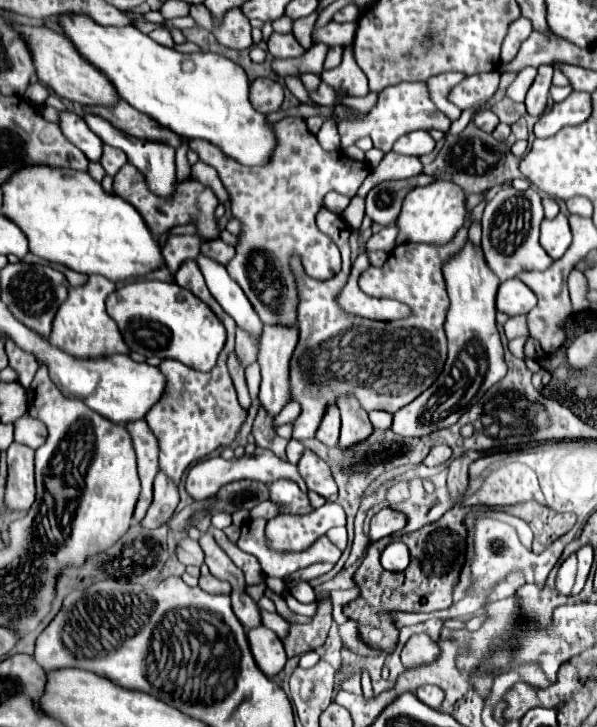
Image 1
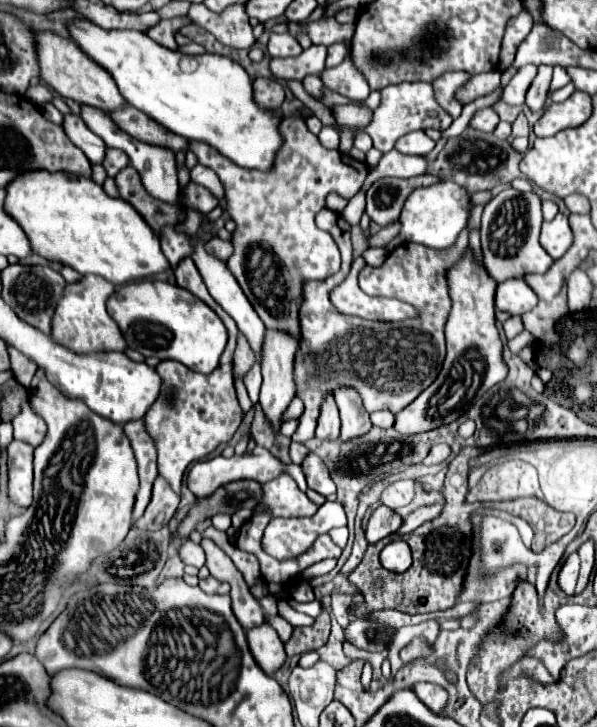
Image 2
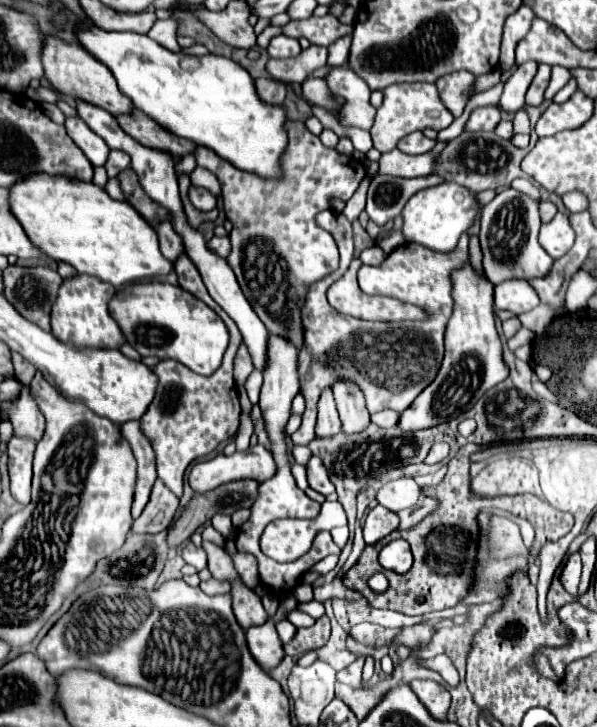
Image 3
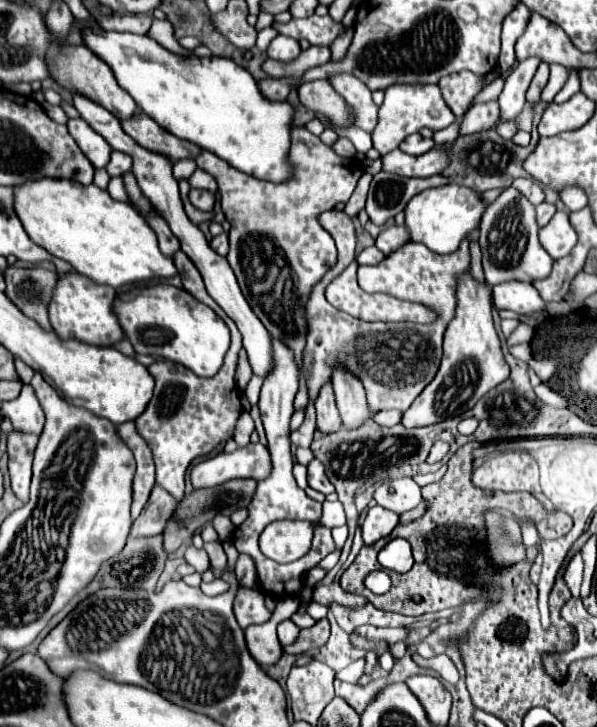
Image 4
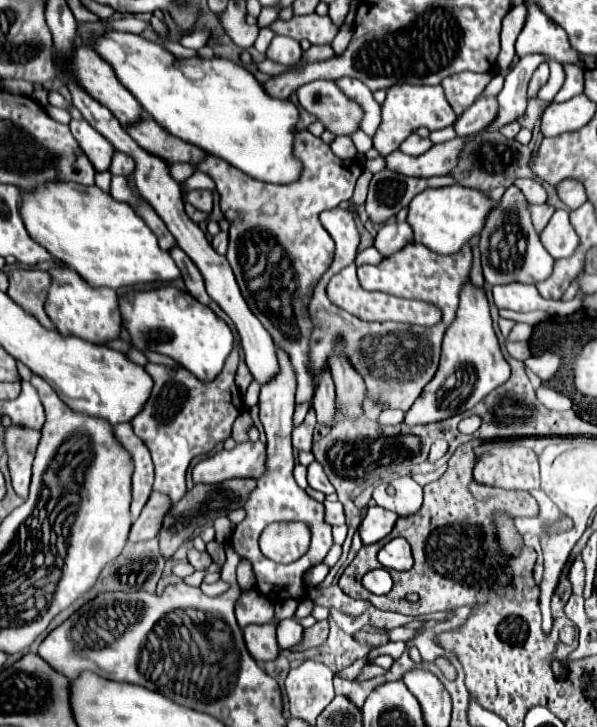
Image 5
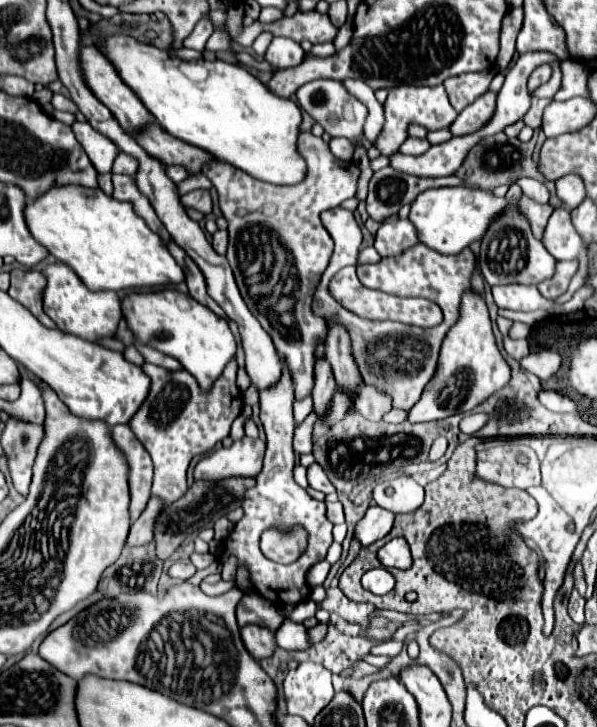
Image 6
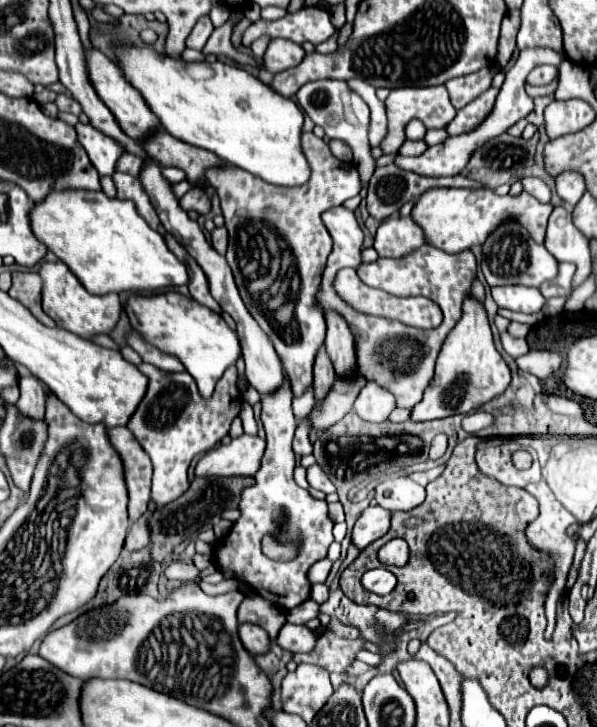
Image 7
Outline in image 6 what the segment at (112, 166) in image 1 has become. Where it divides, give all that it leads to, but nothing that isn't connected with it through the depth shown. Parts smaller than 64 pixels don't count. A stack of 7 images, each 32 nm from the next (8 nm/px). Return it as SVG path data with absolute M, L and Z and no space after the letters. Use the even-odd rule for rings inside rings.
M120 152L118 158L116 158L116 162L114 162L112 172L120 172L120 174L128 174L128 176L136 176L136 172L138 172L138 160L136 160L134 156L130 156L130 154Z

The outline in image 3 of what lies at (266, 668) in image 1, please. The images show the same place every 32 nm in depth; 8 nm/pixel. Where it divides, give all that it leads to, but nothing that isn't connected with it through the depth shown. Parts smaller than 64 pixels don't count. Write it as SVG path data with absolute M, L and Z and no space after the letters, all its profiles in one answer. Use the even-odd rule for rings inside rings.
M288 597L281 601L277 612L270 617L262 626L252 626L246 630L246 642L248 648L254 656L254 660L268 672L270 668L278 666L280 660L284 658L282 642L278 638L275 624L286 619L287 614L296 609L298 601L293 597Z

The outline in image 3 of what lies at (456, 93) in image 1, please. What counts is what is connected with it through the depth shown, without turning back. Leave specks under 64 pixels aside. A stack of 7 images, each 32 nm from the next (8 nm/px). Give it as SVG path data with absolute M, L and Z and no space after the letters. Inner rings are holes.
M494 70L494 72L488 72L488 74L478 76L476 78L476 92L482 92L482 90L494 86L498 80L500 80L500 70Z

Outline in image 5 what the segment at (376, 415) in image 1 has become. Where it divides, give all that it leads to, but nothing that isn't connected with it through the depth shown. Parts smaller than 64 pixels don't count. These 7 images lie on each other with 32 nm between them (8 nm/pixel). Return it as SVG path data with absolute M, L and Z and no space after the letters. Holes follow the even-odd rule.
M384 410L378 418L380 424L400 424L404 422L404 412L402 410Z

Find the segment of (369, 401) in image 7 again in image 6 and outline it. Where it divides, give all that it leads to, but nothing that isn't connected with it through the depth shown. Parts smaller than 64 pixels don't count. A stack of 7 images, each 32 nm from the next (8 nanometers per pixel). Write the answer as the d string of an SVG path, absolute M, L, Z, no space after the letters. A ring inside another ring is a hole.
M364 386L364 390L360 392L360 398L356 398L354 410L360 416L364 416L366 420L380 422L384 418L384 414L392 410L392 398L384 396L384 392L380 392L376 388Z

